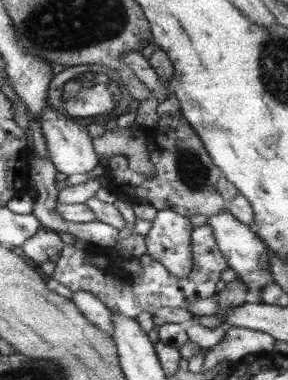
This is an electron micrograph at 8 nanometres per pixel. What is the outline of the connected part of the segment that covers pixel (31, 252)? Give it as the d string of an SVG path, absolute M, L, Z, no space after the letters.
M45 227L21 245L24 254L40 265L45 262L56 262L64 248L65 244L57 232Z

